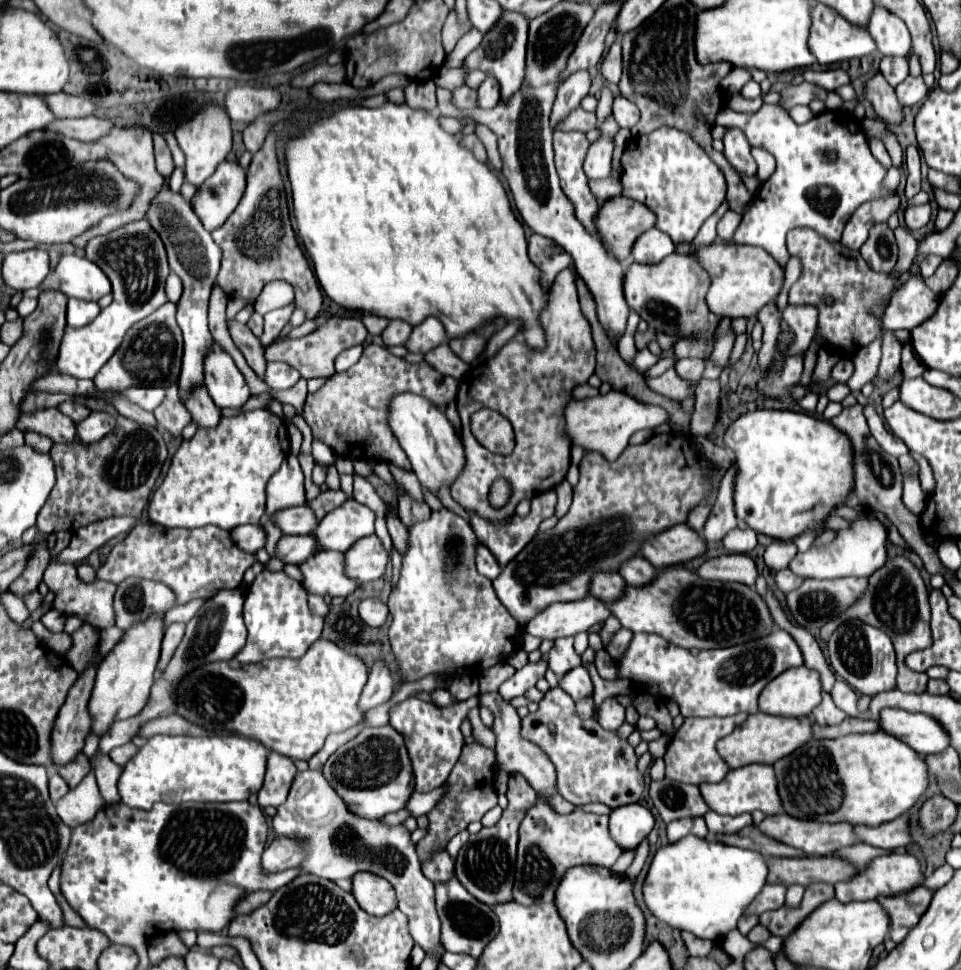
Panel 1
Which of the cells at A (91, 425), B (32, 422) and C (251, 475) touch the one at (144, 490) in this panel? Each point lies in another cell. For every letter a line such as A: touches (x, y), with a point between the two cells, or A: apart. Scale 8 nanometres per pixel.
A: touches (109, 431)
B: touches (67, 443)
C: touches (148, 502)

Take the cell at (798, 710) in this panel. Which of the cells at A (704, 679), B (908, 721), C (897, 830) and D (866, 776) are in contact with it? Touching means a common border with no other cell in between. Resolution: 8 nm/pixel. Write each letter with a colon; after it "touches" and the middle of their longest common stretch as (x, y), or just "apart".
A: touches (773, 679)
B: apart
C: apart
D: apart

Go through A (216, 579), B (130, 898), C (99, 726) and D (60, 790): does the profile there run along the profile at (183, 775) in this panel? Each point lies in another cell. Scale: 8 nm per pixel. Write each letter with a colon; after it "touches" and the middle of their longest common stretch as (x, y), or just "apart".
A: apart
B: touches (179, 803)
C: apart
D: apart

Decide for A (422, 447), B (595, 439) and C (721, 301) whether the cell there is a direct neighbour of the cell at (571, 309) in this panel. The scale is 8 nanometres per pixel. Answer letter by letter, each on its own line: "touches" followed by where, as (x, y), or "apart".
A: touches (465, 460)
B: touches (563, 424)
C: apart

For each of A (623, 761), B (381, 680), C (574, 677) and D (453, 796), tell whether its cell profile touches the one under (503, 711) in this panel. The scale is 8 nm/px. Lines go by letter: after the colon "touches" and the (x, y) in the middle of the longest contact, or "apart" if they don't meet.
A: touches (550, 761)
B: apart
C: apart
D: touches (495, 758)

